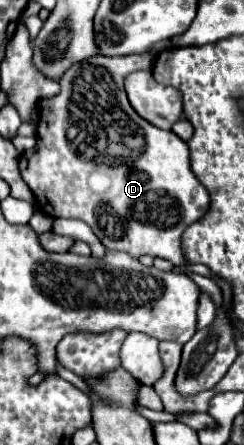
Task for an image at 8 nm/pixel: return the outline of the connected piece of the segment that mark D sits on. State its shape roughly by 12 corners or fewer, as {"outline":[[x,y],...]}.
{"outline":[[91,57],[41,99],[21,177],[51,217],[185,267],[209,209],[189,147]]}

